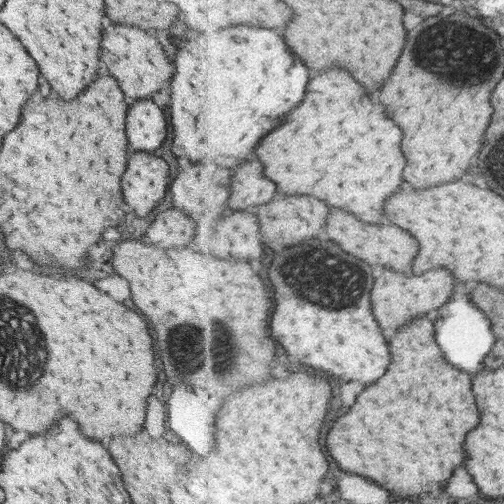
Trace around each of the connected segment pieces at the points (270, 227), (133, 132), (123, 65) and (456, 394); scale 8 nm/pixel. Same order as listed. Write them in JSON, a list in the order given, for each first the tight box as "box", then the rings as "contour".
[{"box":[255,192,330,246],"contour":[[[279,192],[277,197],[268,204],[258,206],[255,212],[260,218],[260,232],[268,244],[277,242],[283,246],[298,246],[302,242],[314,240],[320,236],[320,232],[328,224],[330,206],[324,200],[318,200],[314,196],[288,196]]]},{"box":[126,100,168,152],"contour":[[[150,100],[136,102],[128,110],[126,134],[132,148],[146,148],[140,152],[152,152],[162,146],[168,134],[168,122],[162,110]]]},{"box":[100,24,175,100],"contour":[[[118,24],[106,26],[100,58],[106,62],[110,74],[116,78],[124,96],[132,100],[150,98],[154,92],[160,92],[162,86],[175,74],[175,66],[166,58],[160,42],[152,40],[152,36],[148,36],[144,30],[138,30],[132,26],[118,26]]]},{"box":[328,316,482,498],"contour":[[[419,316],[394,336],[394,342],[406,344],[396,346],[398,352],[392,346],[392,372],[388,372],[388,378],[384,378],[380,386],[368,388],[350,414],[338,418],[328,440],[332,456],[340,462],[342,470],[372,478],[380,482],[380,486],[396,492],[396,496],[400,498],[420,496],[424,492],[446,488],[454,472],[468,460],[468,452],[464,448],[468,434],[476,430],[482,422],[472,386],[474,378],[446,360],[436,336],[436,317],[432,316],[432,320],[426,316]]]}]

